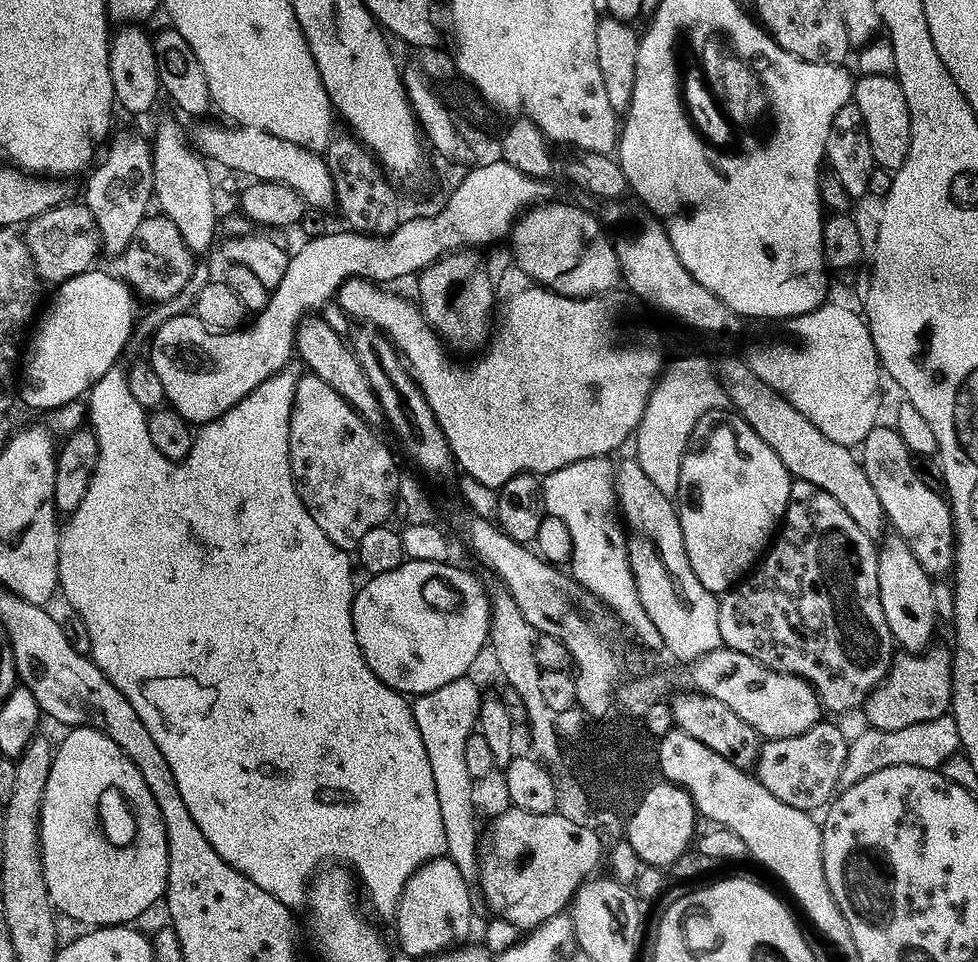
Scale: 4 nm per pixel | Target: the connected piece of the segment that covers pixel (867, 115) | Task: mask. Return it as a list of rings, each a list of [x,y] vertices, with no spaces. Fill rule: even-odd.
[[[861,75],[853,85],[853,101],[862,110],[864,128],[870,138],[877,167],[900,168],[912,141],[912,118],[899,79],[893,75]]]

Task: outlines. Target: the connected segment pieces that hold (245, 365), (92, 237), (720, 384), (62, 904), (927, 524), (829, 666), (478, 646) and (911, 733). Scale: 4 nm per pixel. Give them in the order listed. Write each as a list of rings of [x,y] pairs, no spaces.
[[[356,238],[360,240],[330,240],[305,239],[302,244],[302,254],[289,255],[286,274],[279,284],[271,291],[268,305],[257,316],[256,320],[247,326],[240,326],[233,331],[215,331],[209,328],[195,314],[189,316],[172,316],[152,336],[151,366],[165,390],[165,398],[170,407],[193,426],[203,426],[211,420],[216,420],[226,410],[230,410],[254,386],[262,386],[266,378],[278,374],[289,367],[293,359],[294,349],[298,339],[296,326],[306,312],[319,311],[331,301],[345,280],[356,278],[372,278],[376,272],[376,244],[372,238]]]
[[[69,202],[60,204],[56,208],[48,209],[45,213],[38,214],[26,224],[22,232],[24,242],[27,244],[30,254],[34,258],[34,266],[41,281],[58,286],[78,274],[89,271],[96,260],[96,255],[101,255],[102,245],[100,242],[100,231],[96,225],[94,214],[90,214],[87,204],[83,202]]]
[[[680,356],[661,372],[646,404],[644,418],[634,433],[634,459],[662,494],[675,497],[679,493],[678,474],[682,474],[682,458],[698,418],[707,412],[727,409],[729,404],[724,381],[714,364],[704,356]]]
[[[83,726],[73,727],[64,736],[64,741],[55,749],[52,765],[50,766],[50,778],[46,778],[46,790],[42,798],[42,810],[40,811],[40,865],[44,871],[44,881],[48,897],[53,909],[61,917],[69,916],[84,926],[128,926],[143,914],[147,908],[152,908],[156,903],[165,899],[168,891],[168,843],[166,842],[166,826],[164,825],[166,813],[160,809],[152,788],[148,785],[146,777],[140,773],[140,768],[135,764],[132,756],[122,754],[122,750],[106,734],[102,734],[96,728]]]
[[[884,422],[866,434],[864,443],[858,452],[870,478],[870,486],[878,493],[878,502],[882,502],[887,521],[892,524],[897,535],[907,540],[910,550],[920,565],[933,578],[943,577],[943,572],[951,573],[956,554],[956,534],[952,526],[951,507],[941,493],[935,492],[922,482],[919,467],[914,463],[914,456],[903,441],[902,434],[895,426],[887,428]]]
[[[793,479],[788,508],[784,511],[783,521],[778,529],[778,535],[771,541],[766,552],[766,559],[762,566],[748,573],[735,588],[723,593],[719,597],[718,628],[723,647],[733,648],[736,652],[746,654],[757,660],[762,666],[773,668],[779,672],[789,672],[807,680],[816,689],[820,703],[832,712],[848,712],[851,708],[859,709],[864,701],[888,676],[888,669],[892,667],[894,659],[894,641],[890,634],[890,626],[886,626],[886,614],[882,614],[882,598],[878,594],[878,544],[873,537],[868,536],[846,510],[842,510],[838,498],[826,494],[818,486],[805,480]]]
[[[405,559],[394,570],[369,575],[368,581],[361,588],[359,585],[355,589],[352,621],[358,646],[370,670],[374,670],[376,677],[395,692],[418,698],[422,694],[438,690],[438,686],[446,686],[446,682],[468,676],[472,663],[489,643],[492,618],[490,592],[480,585],[480,580],[474,573],[452,563]]]
[[[951,714],[930,718],[930,722],[914,722],[914,726],[902,726],[902,730],[878,730],[865,727],[855,737],[851,737],[846,754],[846,766],[842,766],[840,788],[854,786],[886,766],[922,766],[923,768],[943,769],[944,763],[961,751],[958,726]]]

